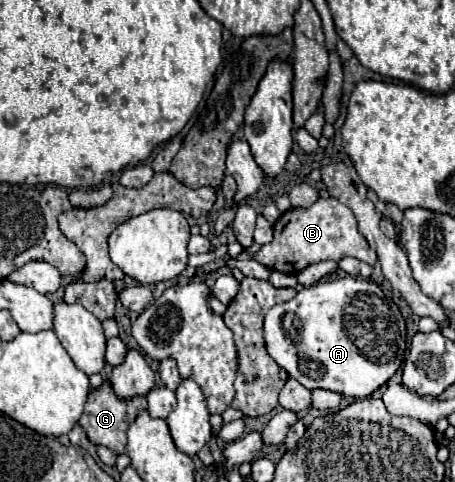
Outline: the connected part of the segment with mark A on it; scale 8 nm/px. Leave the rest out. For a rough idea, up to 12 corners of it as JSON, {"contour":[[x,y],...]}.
{"contour":[[376,283],[304,287],[264,321],[306,389],[362,399],[402,365],[406,323]]}

